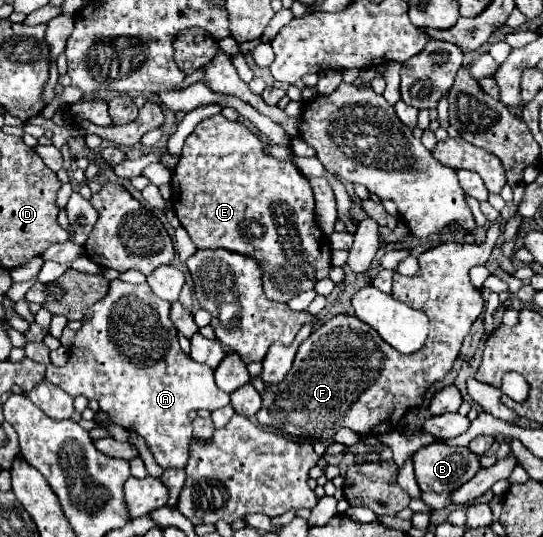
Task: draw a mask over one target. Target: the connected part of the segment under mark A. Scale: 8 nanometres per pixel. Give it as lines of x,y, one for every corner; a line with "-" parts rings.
112,280
106,298
96,302
84,316
82,328
76,332
76,340
70,348
70,358
64,366
48,366
46,380
60,386
72,398
86,396
88,400
98,400
100,410
110,416
110,420
128,432
134,432
146,440
156,464
166,468
184,468
188,458
188,446
192,440
192,426
188,412
192,410
218,410
230,402
228,394
222,392
214,382
214,370
206,364
194,362
182,352
178,344
178,332
168,318
170,302
160,300
148,284
126,284
122,280

